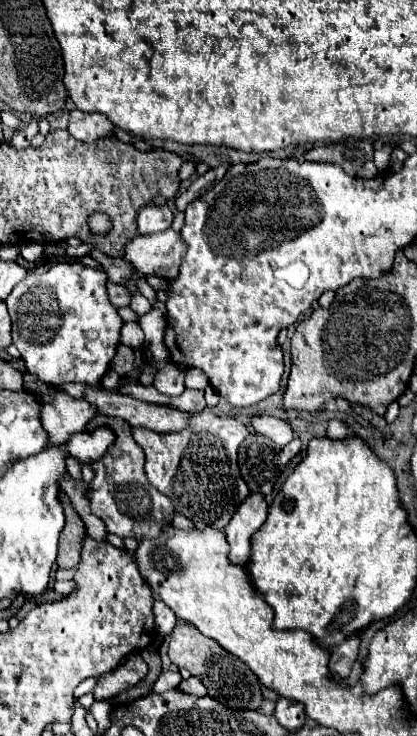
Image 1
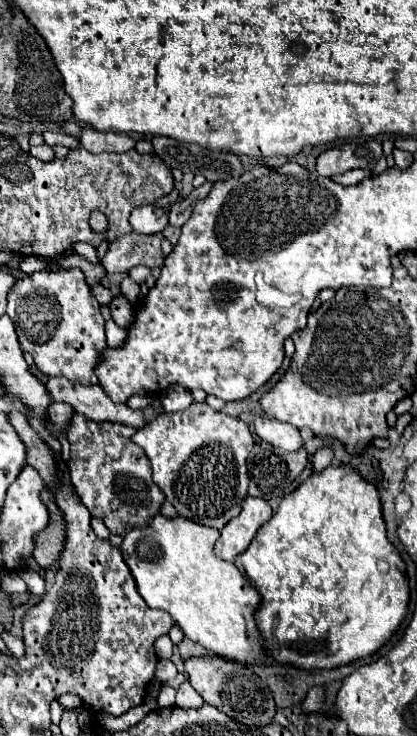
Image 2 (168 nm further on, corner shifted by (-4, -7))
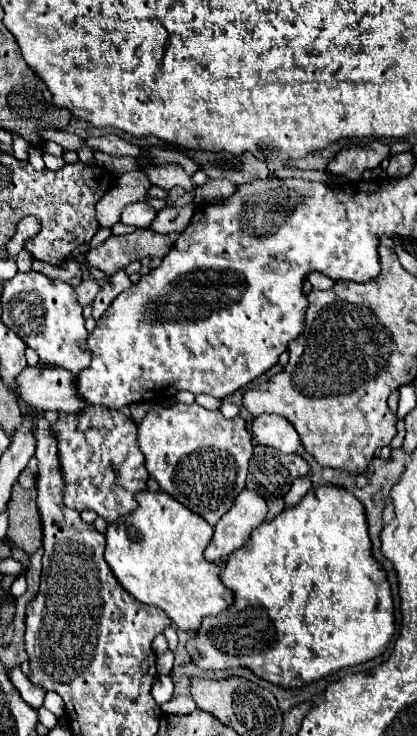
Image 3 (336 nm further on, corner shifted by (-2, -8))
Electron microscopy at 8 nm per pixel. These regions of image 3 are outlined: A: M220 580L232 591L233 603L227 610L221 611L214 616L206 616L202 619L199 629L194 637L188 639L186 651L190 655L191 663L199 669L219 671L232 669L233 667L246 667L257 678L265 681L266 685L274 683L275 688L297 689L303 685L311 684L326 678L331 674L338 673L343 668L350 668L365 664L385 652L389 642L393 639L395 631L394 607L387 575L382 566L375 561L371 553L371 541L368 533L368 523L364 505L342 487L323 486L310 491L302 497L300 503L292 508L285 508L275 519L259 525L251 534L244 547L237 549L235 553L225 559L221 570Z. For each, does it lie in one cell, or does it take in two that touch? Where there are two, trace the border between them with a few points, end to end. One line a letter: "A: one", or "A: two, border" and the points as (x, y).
A: one

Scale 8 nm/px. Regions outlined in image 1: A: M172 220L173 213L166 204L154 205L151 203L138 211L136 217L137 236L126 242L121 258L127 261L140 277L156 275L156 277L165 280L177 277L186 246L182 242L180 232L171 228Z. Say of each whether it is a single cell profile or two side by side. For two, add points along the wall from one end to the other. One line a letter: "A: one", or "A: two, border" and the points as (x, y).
A: two, border (170, 228), (168, 227), (153, 233), (137, 234)

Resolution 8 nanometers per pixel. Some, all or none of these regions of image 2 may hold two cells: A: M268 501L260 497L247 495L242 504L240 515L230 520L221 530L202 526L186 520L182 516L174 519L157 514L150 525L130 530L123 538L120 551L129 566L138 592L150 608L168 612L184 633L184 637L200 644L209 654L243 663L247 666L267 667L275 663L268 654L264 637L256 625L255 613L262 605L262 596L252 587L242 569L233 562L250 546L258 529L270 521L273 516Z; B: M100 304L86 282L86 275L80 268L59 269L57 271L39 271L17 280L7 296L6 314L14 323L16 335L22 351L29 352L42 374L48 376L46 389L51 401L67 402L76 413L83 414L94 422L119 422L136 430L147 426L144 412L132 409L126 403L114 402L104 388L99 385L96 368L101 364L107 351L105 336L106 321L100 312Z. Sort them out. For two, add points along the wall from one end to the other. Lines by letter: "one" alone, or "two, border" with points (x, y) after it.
A: two, border (221, 530), (219, 538), (213, 545), (213, 550), (219, 557), (232, 563)
B: two, border (48, 378), (63, 376), (74, 384), (98, 384)

